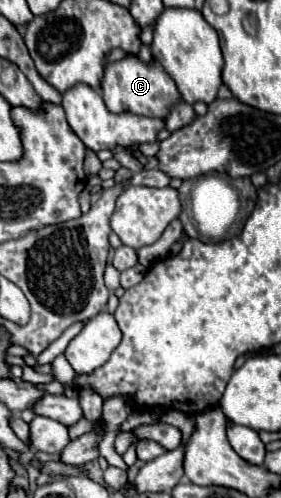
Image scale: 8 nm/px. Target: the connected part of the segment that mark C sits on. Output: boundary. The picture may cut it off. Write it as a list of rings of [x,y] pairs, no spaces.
[[[127,55],[121,61],[107,63],[105,67],[105,77],[101,83],[101,97],[107,105],[109,111],[113,113],[135,113],[135,115],[145,115],[145,117],[167,117],[169,111],[181,101],[179,91],[175,89],[175,81],[167,77],[167,71],[159,61],[151,59],[151,63],[141,61],[137,55]]]

